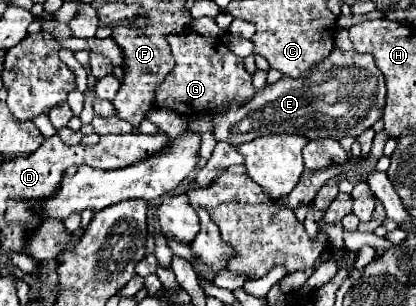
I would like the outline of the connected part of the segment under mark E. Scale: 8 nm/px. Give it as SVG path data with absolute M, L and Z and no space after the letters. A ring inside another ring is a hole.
M334 49L320 65L314 65L306 77L282 77L274 85L258 89L252 101L244 105L228 105L224 113L216 113L212 119L212 133L216 141L230 139L232 145L248 143L266 133L294 133L308 139L344 135L358 137L370 129L384 111L386 83L384 75L374 63L370 53L356 53L354 49Z

